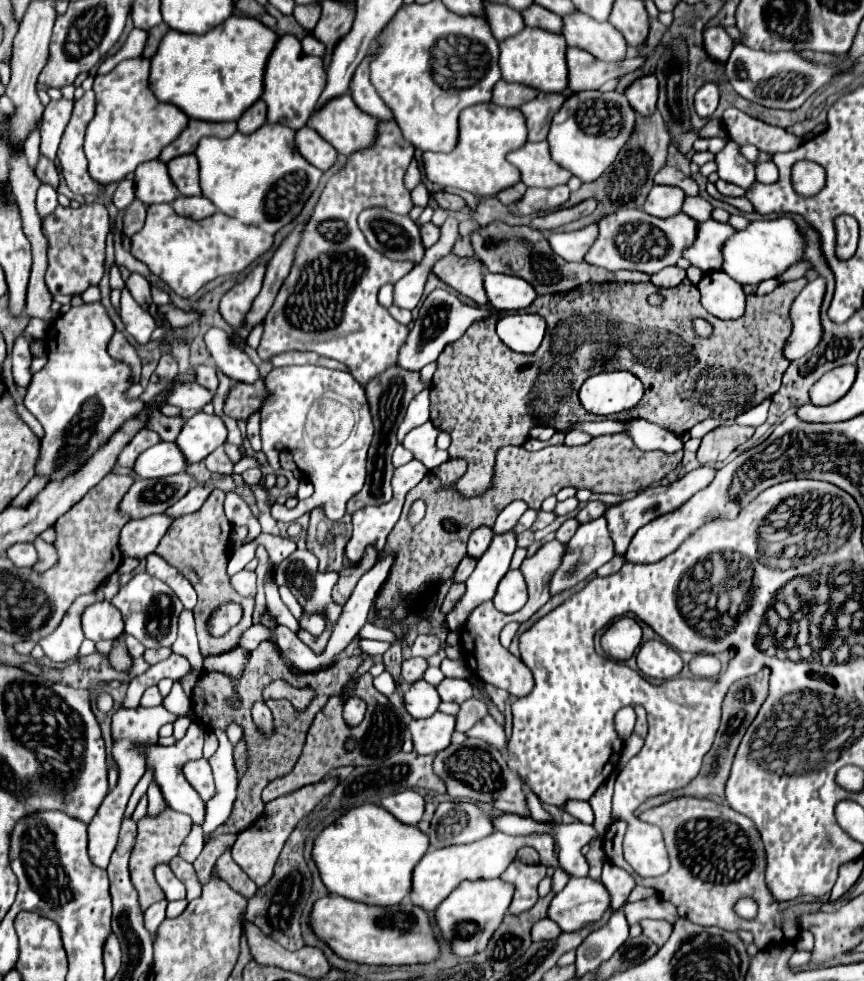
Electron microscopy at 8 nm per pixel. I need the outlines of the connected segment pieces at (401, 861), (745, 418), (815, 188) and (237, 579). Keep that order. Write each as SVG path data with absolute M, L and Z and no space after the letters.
M362 804L344 812L316 836L312 860L330 894L372 906L394 906L410 894L412 870L426 850L428 836L416 826L402 824L382 806Z
M762 400L756 408L750 408L748 412L742 412L734 422L740 426L760 426L766 420L770 400Z
M798 162L794 164L792 170L792 182L794 182L794 190L802 196L814 196L824 188L826 176L824 176L824 168L814 164L814 162Z
M252 570L238 572L236 576L232 576L232 586L242 596L254 596L256 594L256 572L252 572Z

